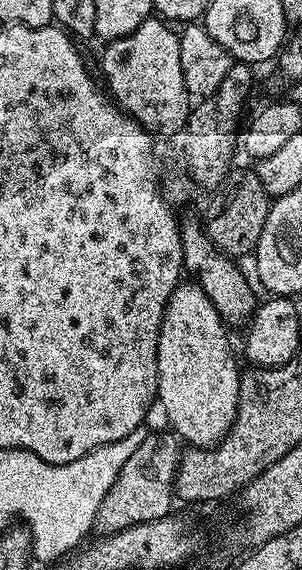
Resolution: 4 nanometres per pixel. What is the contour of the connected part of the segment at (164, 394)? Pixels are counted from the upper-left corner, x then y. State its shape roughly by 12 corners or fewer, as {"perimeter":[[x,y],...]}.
{"perimeter":[[199,284],[170,295],[158,405],[197,448],[236,418],[241,366]]}

